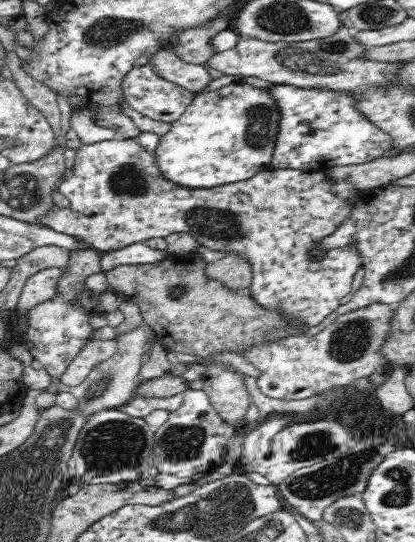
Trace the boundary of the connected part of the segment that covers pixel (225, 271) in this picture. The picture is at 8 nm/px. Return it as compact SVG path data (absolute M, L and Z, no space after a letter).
M225 254L219 261L213 261L205 267L209 279L220 281L227 289L245 289L252 282L252 270L247 261L237 254Z

